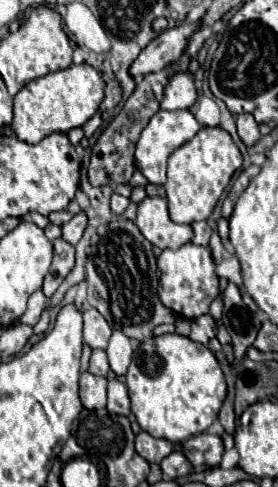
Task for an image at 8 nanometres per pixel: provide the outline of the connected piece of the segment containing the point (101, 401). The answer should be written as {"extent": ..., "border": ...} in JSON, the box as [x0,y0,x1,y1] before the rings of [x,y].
{"extent":[80,371,106,411],"border":[[[88,371],[80,375],[80,399],[88,411],[106,407],[106,385],[106,377],[96,377]]]}

